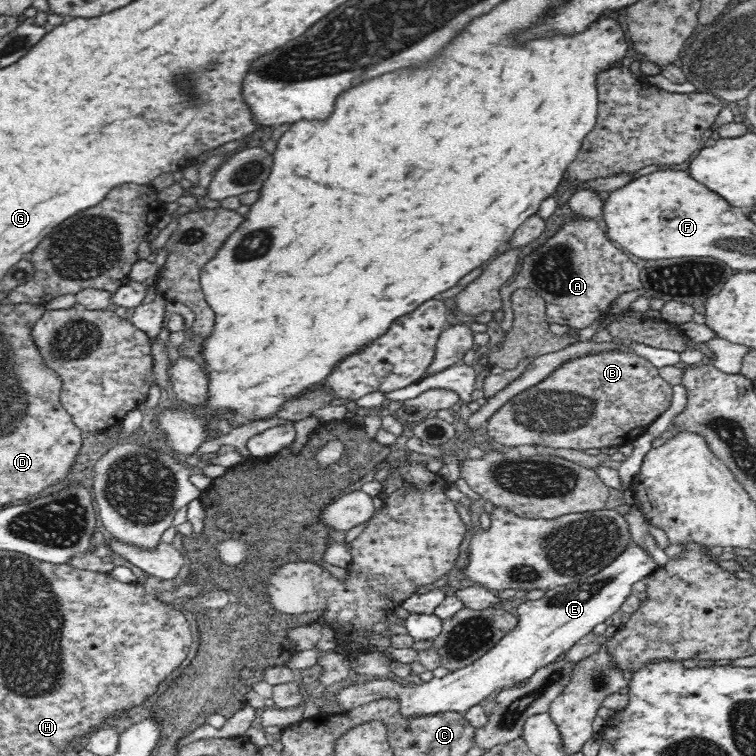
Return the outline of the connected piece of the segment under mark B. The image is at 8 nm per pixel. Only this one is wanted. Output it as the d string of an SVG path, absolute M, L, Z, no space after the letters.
M604 350L572 358L558 366L542 382L520 391L504 403L485 422L487 434L498 444L504 444L505 448L531 444L584 451L586 448L624 446L639 437L671 405L673 386L658 374L658 368L634 350Z

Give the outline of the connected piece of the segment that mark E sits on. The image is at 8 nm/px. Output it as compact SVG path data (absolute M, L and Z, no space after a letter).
M633 544L619 554L607 568L582 581L562 585L546 591L537 600L519 604L518 624L487 653L468 666L450 671L444 677L433 677L422 684L402 684L400 678L374 679L341 688L333 700L343 710L352 710L382 698L397 698L402 716L430 716L442 712L464 713L494 692L518 686L528 680L539 668L554 662L565 654L580 638L590 634L596 624L620 611L625 598L632 594L632 584L643 581L658 569L652 556Z

